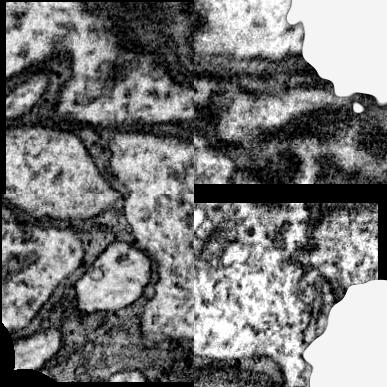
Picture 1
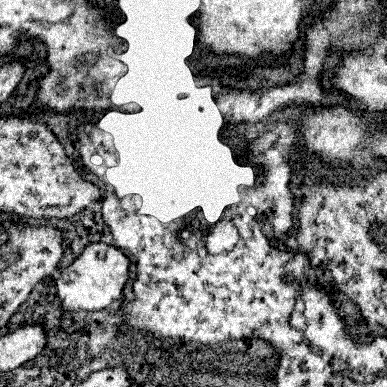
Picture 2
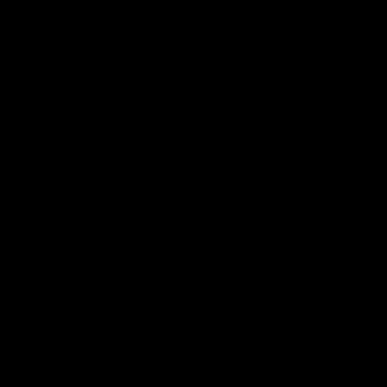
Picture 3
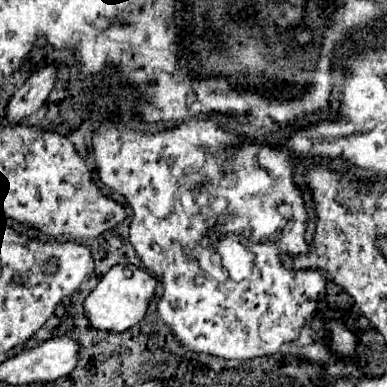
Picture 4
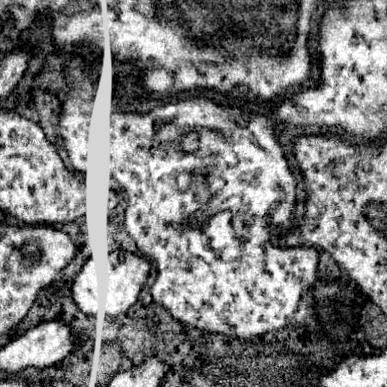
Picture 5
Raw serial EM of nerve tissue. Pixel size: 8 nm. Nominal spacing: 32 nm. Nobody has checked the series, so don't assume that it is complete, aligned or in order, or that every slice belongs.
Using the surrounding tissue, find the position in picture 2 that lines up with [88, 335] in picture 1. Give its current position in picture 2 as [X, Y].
[67, 336]

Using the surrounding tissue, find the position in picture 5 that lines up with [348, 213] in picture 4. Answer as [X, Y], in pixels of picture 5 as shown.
[342, 187]

